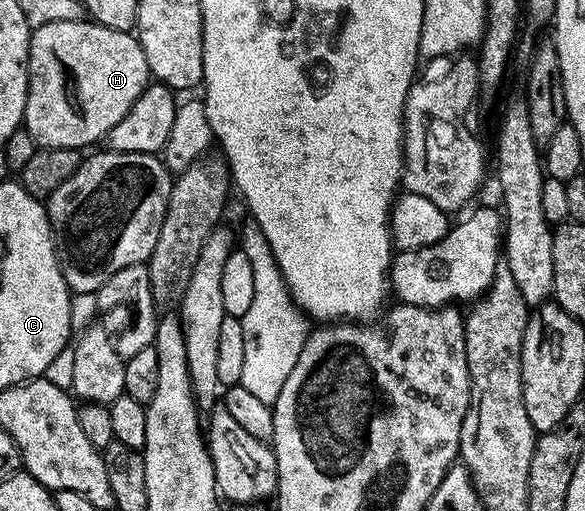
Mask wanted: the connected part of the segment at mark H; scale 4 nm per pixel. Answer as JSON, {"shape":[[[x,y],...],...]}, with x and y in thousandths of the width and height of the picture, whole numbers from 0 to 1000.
{"shape":[[[152,35],[97,39],[56,57],[51,67],[51,119],[44,131],[44,143],[48,145],[48,176],[44,178],[41,252],[58,272],[65,290],[130,290],[147,294],[152,282],[161,282],[166,274],[169,278],[179,276],[181,264],[191,254],[191,247],[198,247],[198,239],[205,239],[205,231],[212,231],[212,223],[219,223],[219,215],[226,215],[232,192],[239,192],[239,184],[260,157],[253,114],[246,114],[246,98],[229,63],[185,59],[185,51],[162,47]]]}

